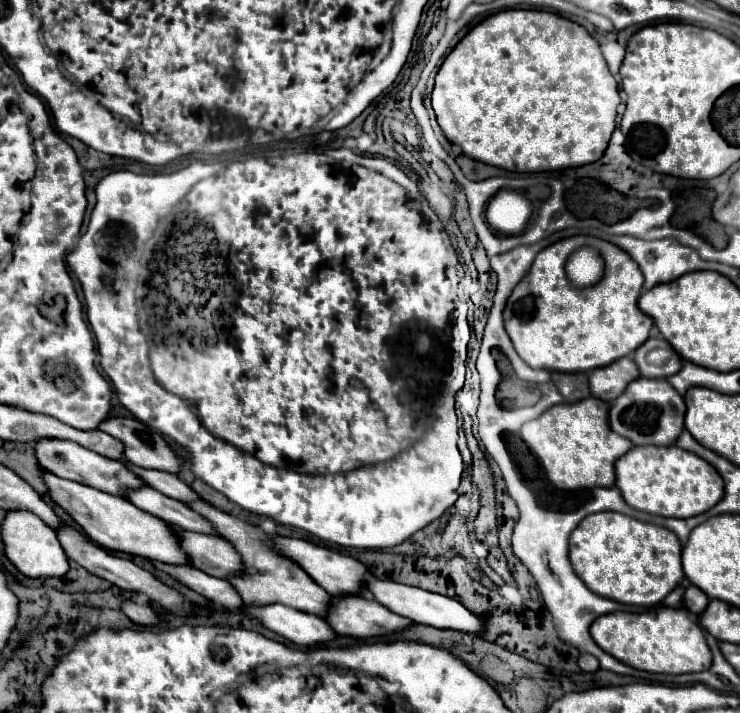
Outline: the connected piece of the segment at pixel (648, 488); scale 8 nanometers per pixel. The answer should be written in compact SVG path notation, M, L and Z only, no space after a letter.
M633 446L619 462L615 464L617 470L617 488L621 490L625 502L637 510L665 516L665 518L689 518L697 516L701 512L707 512L711 506L715 506L723 496L723 478L719 472L699 458L697 454L691 454L687 450L681 450L679 446Z

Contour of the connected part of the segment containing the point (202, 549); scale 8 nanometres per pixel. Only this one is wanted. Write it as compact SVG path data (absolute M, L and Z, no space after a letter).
M179 530L179 534L183 534L183 550L187 550L191 566L217 578L229 578L231 574L241 572L243 564L239 560L239 554L225 540L189 530Z

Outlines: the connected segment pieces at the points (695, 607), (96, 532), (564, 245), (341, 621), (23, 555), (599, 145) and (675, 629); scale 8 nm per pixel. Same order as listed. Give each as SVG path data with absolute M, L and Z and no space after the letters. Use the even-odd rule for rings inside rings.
M697 586L685 588L685 608L691 614L697 614L699 616L707 608L707 602L709 602L709 598Z
M43 472L41 478L47 486L49 498L57 506L61 506L83 528L83 532L99 546L135 554L135 556L143 556L143 558L161 556L159 562L167 562L167 564L187 564L187 558L185 558L183 550L179 548L177 536L171 532L169 524L165 524L163 520L135 508L131 502L127 502L121 496L99 492L91 486L83 486L73 480L57 478L51 472Z
M571 236L543 248L529 274L515 286L507 300L505 330L517 354L531 368L557 372L585 372L607 366L635 352L649 336L653 320L637 306L643 288L643 274L635 260L619 246L595 236ZM579 246L593 246L603 254L603 280L585 290L573 288L563 272L563 262Z
M363 594L333 596L331 608L327 608L325 622L341 636L369 638L383 636L395 630L407 628L411 622L379 606L377 600Z
M7 512L3 524L1 524L1 536L5 544L5 556L11 560L11 564L29 578L49 578L49 576L63 576L69 570L69 560L59 546L55 532L51 526L47 526L41 518L29 512Z
M505 10L505 12L507 14L497 12L489 18L485 18L475 28L471 28L467 32L467 36L443 60L443 64L435 76L435 88L431 94L433 110L435 110L437 122L445 134L445 138L451 144L457 144L465 156L491 164L491 166L497 166L497 168L503 168L503 170L509 170L509 172L555 172L555 170L577 168L577 166L597 162L609 146L611 134L615 130L615 120L617 120L617 104L621 102L619 92L617 92L617 80L613 78L613 74L607 68L607 62L599 50L597 40L593 40L589 36L589 32L583 26L579 26L577 22L561 18L559 14L553 14L553 12L543 12L543 10Z
M659 606L647 612L611 612L599 616L591 624L591 636L607 654L637 670L659 674L687 674L683 670L703 672L711 666L711 650L707 646L703 630L687 610Z

